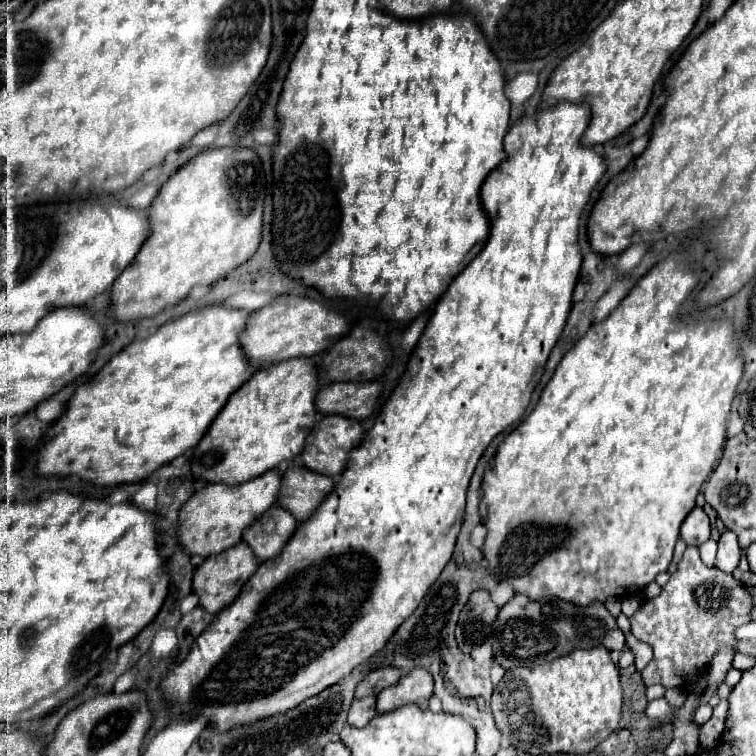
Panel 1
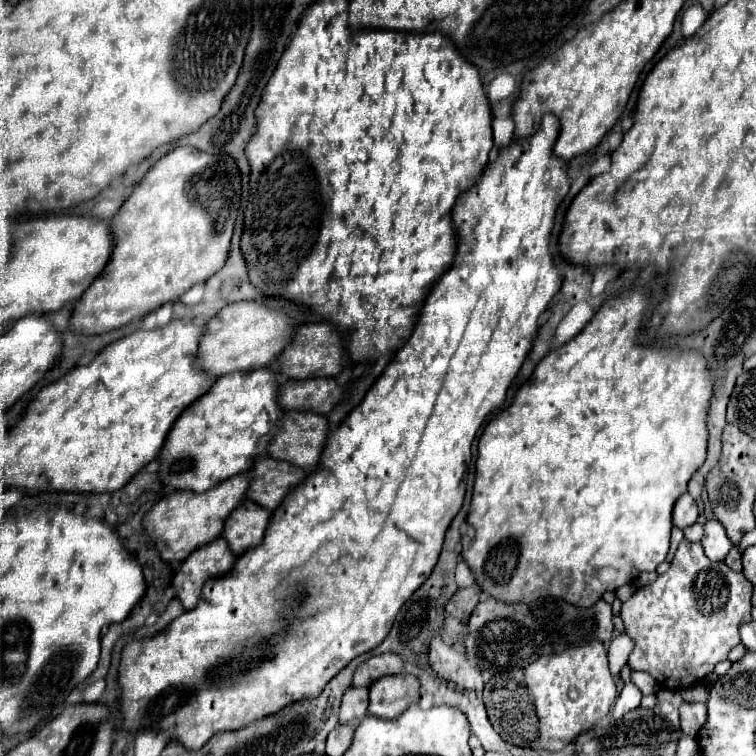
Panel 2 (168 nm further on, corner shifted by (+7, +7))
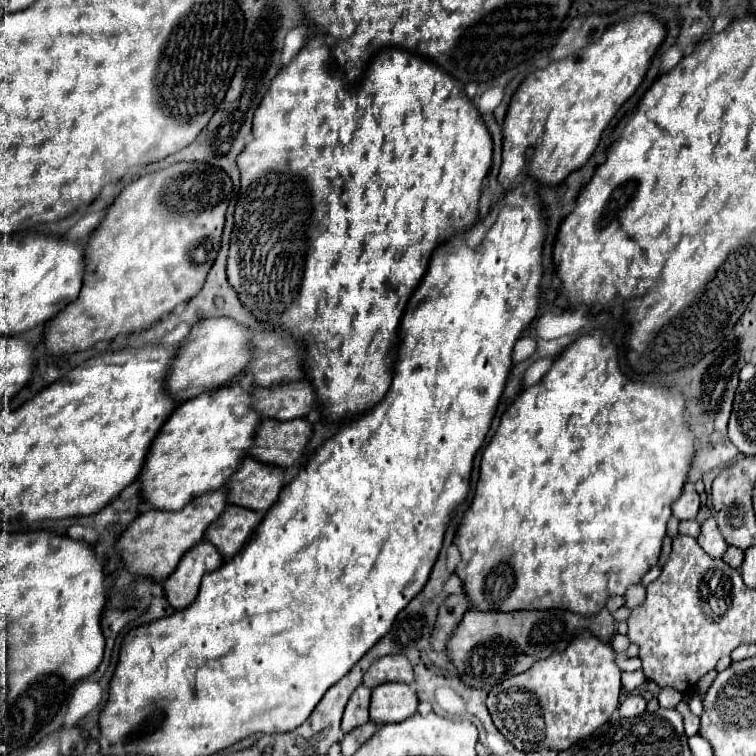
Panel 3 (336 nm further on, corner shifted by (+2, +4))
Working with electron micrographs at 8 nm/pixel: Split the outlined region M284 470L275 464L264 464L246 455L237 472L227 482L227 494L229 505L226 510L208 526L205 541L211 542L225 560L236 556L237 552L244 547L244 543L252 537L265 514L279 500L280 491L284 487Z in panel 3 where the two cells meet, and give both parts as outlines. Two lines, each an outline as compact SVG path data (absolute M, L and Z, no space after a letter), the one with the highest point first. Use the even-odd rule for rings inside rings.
M246 455L237 472L227 482L229 504L243 506L259 514L267 513L279 500L283 490L284 470Z
M229 504L217 520L208 526L205 541L211 542L228 560L244 547L262 520L262 514L255 510Z

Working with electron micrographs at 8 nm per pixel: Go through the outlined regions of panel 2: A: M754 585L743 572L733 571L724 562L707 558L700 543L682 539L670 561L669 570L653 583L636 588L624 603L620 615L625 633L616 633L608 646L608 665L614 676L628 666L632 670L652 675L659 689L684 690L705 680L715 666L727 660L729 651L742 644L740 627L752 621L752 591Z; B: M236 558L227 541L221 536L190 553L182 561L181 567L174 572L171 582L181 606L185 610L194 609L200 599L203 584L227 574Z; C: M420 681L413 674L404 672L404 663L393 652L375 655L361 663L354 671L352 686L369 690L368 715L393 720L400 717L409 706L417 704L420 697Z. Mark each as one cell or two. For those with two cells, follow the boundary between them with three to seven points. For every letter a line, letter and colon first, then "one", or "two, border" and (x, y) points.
A: two, border (625, 632), (633, 643), (627, 657), (628, 665)
B: one
C: two, border (403, 672), (380, 676), (367, 687)

